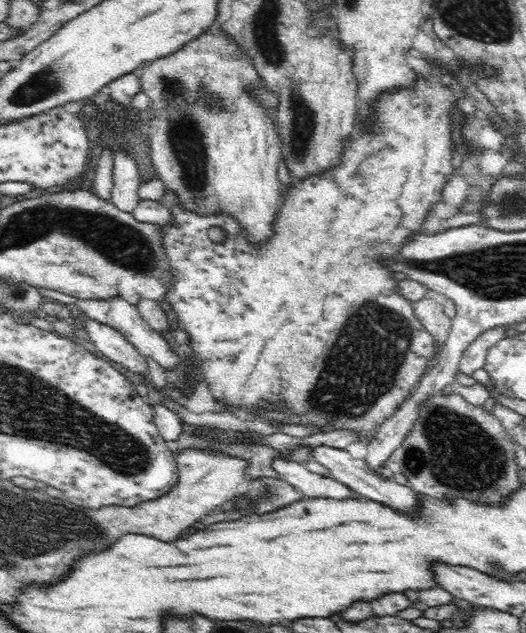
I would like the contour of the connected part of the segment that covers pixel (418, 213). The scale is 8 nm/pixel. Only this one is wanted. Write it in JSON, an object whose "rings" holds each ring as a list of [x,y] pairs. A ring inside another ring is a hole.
{"rings":[[[433,68],[429,82],[423,78],[413,90],[401,90],[399,94],[385,94],[377,106],[375,106],[375,134],[361,132],[361,138],[355,142],[349,142],[343,154],[343,164],[335,170],[327,170],[327,174],[317,172],[305,176],[303,182],[293,184],[293,190],[283,196],[281,204],[281,214],[275,216],[275,238],[271,242],[261,244],[261,248],[255,248],[259,244],[251,244],[245,238],[245,231],[240,224],[233,220],[228,214],[207,214],[199,216],[196,212],[185,210],[178,202],[176,192],[167,192],[159,202],[171,208],[173,218],[177,220],[177,228],[163,228],[165,232],[165,256],[169,261],[169,268],[173,270],[171,283],[175,281],[173,290],[169,290],[169,302],[173,306],[173,314],[177,318],[177,324],[185,328],[185,332],[191,334],[191,350],[195,352],[193,356],[199,358],[201,362],[193,360],[193,370],[199,370],[199,380],[209,387],[211,395],[215,396],[219,402],[227,400],[229,406],[257,406],[261,400],[267,402],[269,410],[275,408],[285,408],[287,414],[299,416],[299,418],[309,418],[309,421],[316,428],[325,426],[335,426],[335,428],[349,428],[361,434],[369,436],[371,430],[382,424],[383,420],[390,419],[390,416],[397,410],[405,399],[410,396],[412,389],[416,387],[420,377],[426,372],[429,361],[437,352],[434,338],[419,323],[419,319],[411,308],[411,301],[403,298],[399,292],[399,284],[392,277],[392,271],[388,270],[387,262],[391,261],[400,252],[403,244],[413,235],[423,233],[421,226],[429,214],[429,208],[441,200],[441,192],[445,186],[445,176],[451,174],[451,148],[453,148],[453,138],[451,138],[451,110],[455,104],[455,94],[449,86],[439,84],[443,76],[443,68]],[[211,226],[219,226],[227,232],[225,242],[213,242],[207,235],[207,230]]]}

